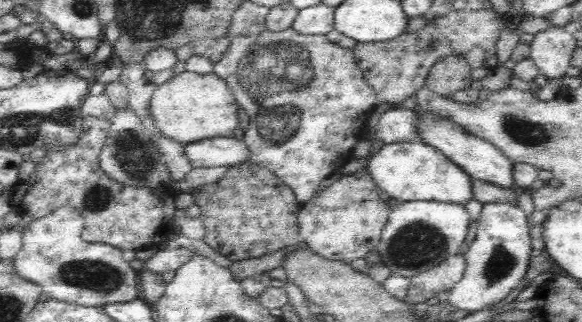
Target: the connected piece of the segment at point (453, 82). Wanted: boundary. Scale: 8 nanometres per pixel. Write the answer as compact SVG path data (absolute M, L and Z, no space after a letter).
M448 56L440 60L428 74L426 87L434 94L451 98L455 92L464 90L471 84L471 69L464 58Z

